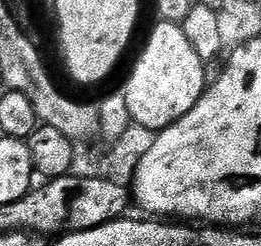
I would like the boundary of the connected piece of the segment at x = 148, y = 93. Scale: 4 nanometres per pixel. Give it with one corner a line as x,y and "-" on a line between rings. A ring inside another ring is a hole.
157,21
149,33
149,42
141,53
141,58
133,65
123,92
130,111
130,119
135,124
156,131
171,127
205,94
205,62
195,55
187,35
183,35
180,25

